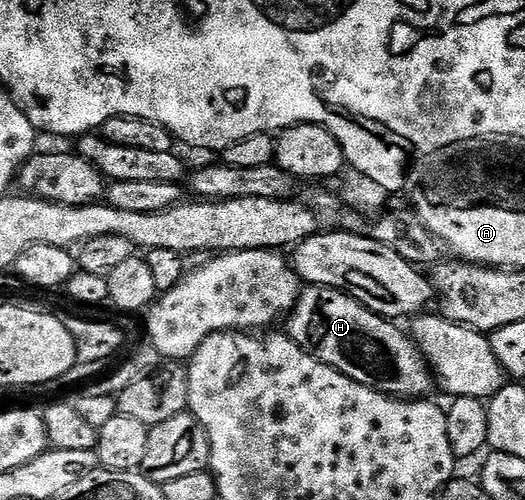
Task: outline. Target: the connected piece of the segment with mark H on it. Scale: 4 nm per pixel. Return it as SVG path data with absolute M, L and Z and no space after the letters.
M308 286L301 291L296 304L286 317L286 334L306 354L315 360L320 360L326 366L346 374L354 382L366 386L375 392L387 396L395 396L397 400L422 400L431 397L432 384L434 388L434 373L428 367L424 356L416 349L416 341L407 331L399 328L399 323L379 316L377 312L370 311L362 306L353 296L348 296L337 288L318 288Z

